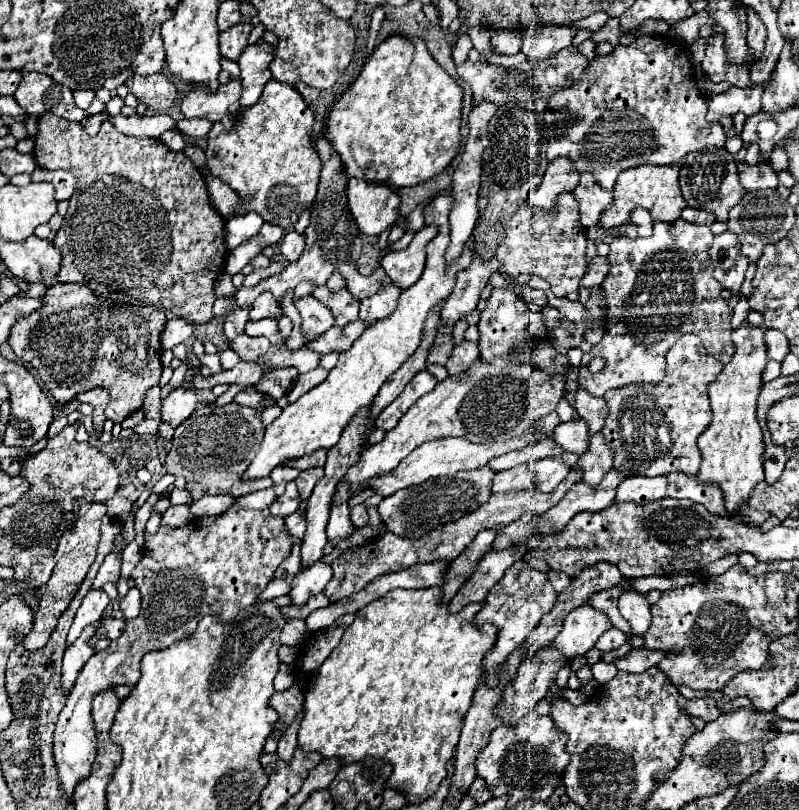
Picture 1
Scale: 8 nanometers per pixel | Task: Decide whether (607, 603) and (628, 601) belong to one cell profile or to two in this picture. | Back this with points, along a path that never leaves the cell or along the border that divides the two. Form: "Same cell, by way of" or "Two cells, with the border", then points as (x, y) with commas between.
Two cells, with the border (627, 586), (622, 588), (622, 593), (619, 595), (618, 608), (624, 620), (631, 624), (634, 636)

